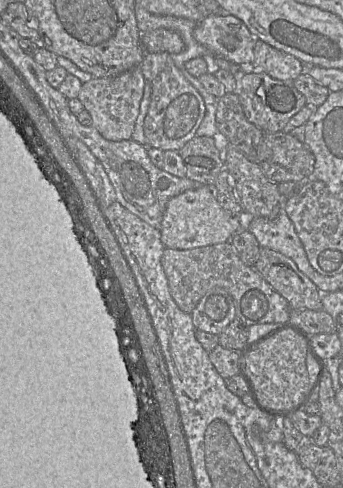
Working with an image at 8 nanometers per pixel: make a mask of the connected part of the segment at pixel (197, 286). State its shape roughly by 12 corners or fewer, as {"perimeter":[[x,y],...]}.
{"perimeter":[[230,242],[165,248],[174,301],[191,314],[208,290],[233,298],[247,326],[292,308]]}

